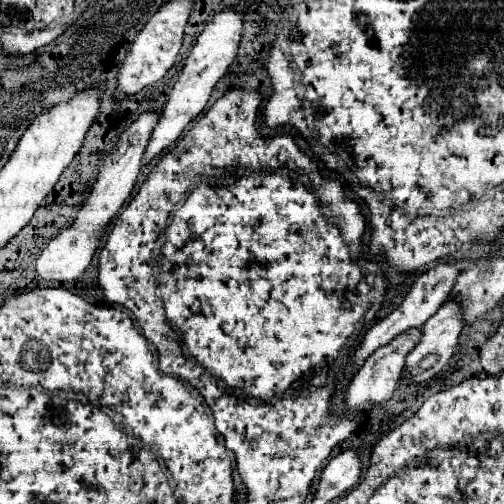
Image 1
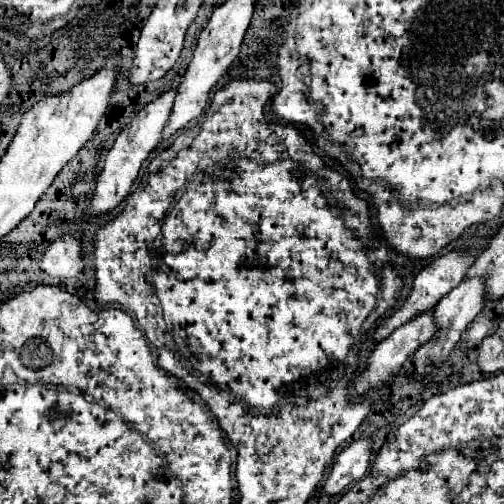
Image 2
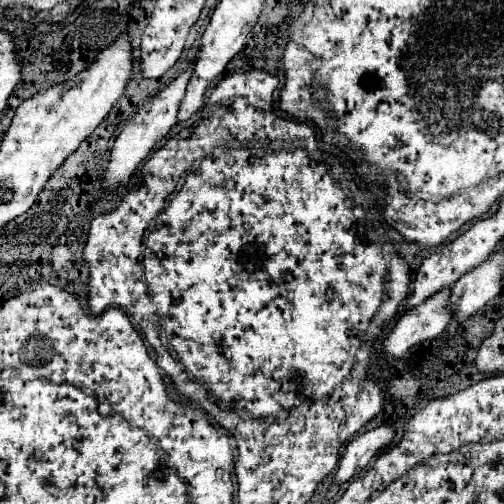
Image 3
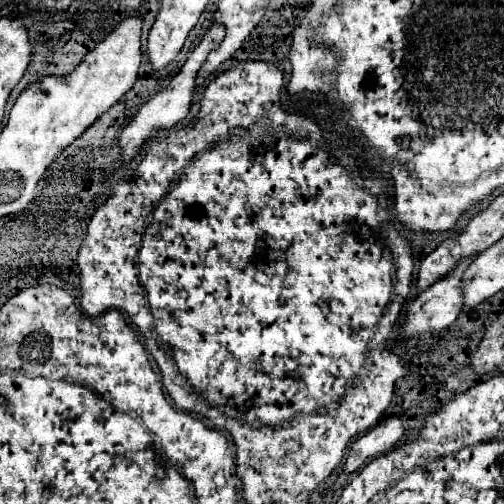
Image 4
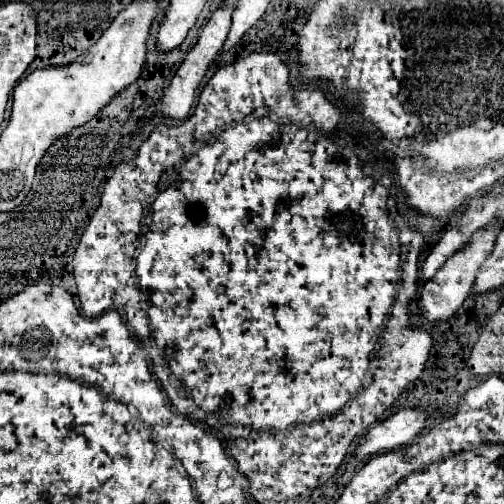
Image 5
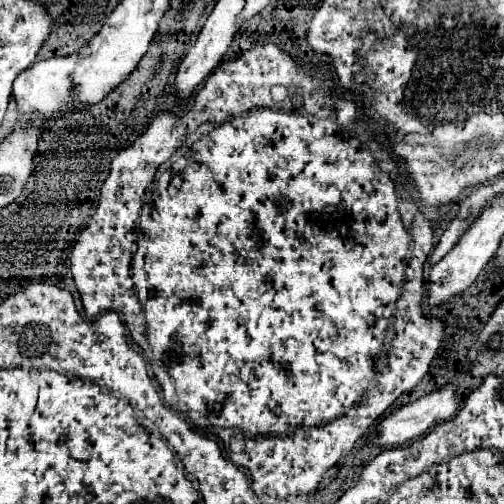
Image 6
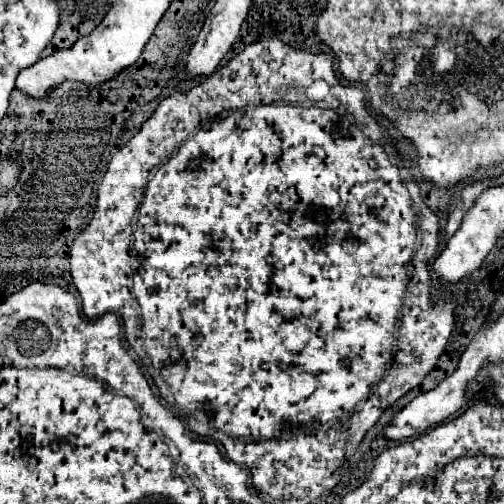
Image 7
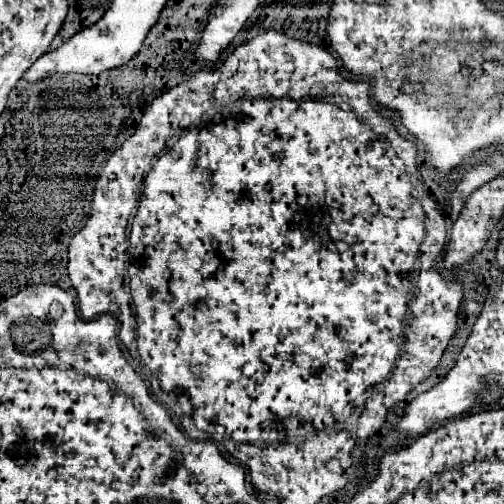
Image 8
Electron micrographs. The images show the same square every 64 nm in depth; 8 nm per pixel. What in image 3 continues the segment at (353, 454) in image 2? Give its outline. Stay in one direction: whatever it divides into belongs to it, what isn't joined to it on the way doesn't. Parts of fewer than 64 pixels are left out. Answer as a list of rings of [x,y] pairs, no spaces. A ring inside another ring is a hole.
[[[384,424],[380,428],[374,428],[366,434],[360,434],[356,436],[344,450],[344,454],[340,456],[340,466],[334,474],[334,484],[344,484],[348,482],[350,478],[356,478],[360,476],[366,468],[368,468],[368,462],[372,462],[374,454],[388,446],[394,438],[394,428]]]

